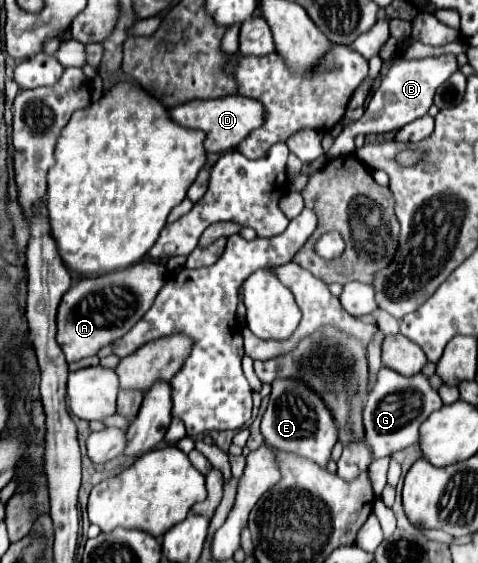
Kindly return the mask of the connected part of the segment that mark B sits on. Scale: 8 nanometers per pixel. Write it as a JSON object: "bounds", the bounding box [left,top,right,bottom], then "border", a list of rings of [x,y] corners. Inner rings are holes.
{"bounds":[327,55,457,159],"border":[[[397,55],[393,59],[389,73],[381,81],[379,89],[371,95],[363,117],[359,121],[355,121],[353,125],[347,125],[343,129],[343,133],[335,139],[333,147],[327,151],[327,159],[337,159],[337,157],[343,157],[345,153],[351,155],[355,151],[353,137],[359,135],[359,133],[367,135],[367,133],[397,131],[403,125],[407,125],[409,121],[415,121],[415,119],[427,115],[429,107],[433,105],[433,95],[435,95],[437,87],[443,85],[455,71],[457,71],[455,55],[425,57],[425,59],[403,59],[401,55]]]}

